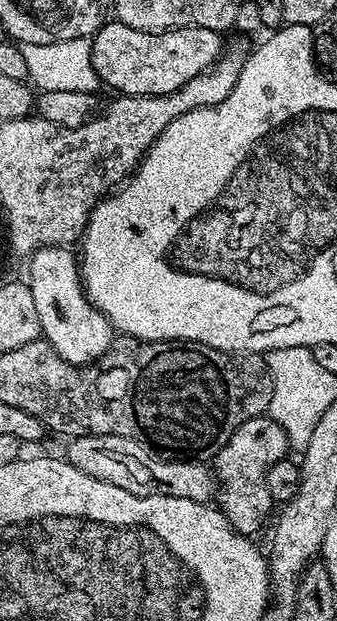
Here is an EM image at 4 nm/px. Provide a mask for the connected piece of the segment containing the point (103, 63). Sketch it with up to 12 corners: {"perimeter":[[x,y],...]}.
{"perimeter":[[207,28],[94,33],[99,81],[123,96],[178,92],[218,60]]}

